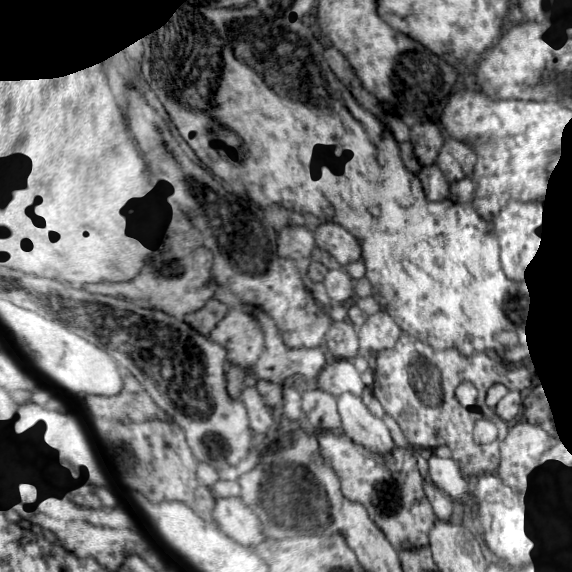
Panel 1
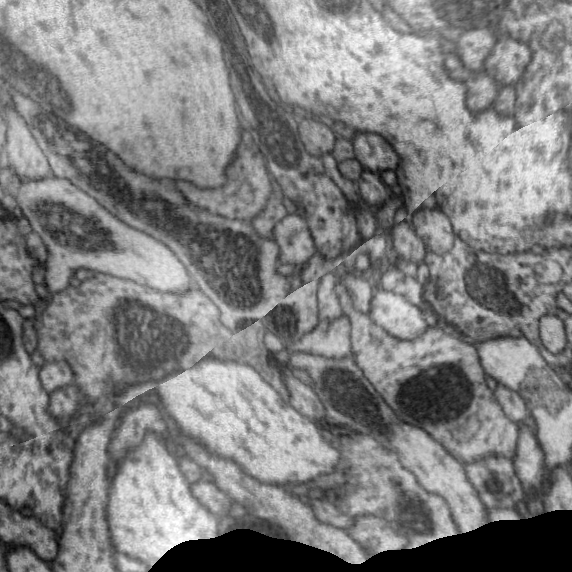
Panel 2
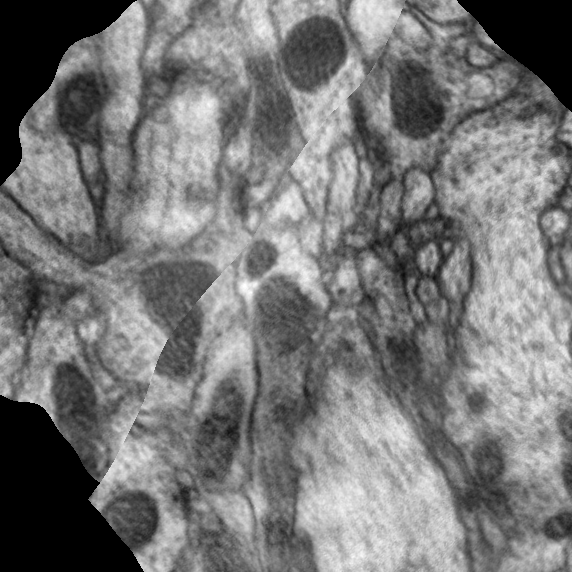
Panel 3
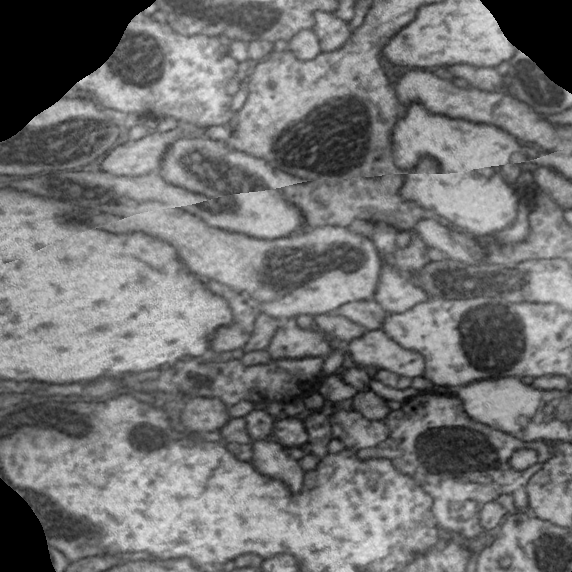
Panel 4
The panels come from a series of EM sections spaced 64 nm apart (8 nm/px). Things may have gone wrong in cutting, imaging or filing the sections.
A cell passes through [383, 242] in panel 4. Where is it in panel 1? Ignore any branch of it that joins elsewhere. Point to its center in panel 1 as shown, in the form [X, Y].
[298, 493]

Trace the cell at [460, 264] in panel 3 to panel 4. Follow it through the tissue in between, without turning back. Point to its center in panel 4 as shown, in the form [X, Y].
[273, 460]

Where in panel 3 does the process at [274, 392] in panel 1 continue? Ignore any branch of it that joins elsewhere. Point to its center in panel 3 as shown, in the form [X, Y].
[320, 63]

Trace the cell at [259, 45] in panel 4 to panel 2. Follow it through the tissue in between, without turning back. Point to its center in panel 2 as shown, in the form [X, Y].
[31, 338]

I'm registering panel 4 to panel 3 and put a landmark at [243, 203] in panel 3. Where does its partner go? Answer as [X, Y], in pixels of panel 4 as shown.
[378, 224]

